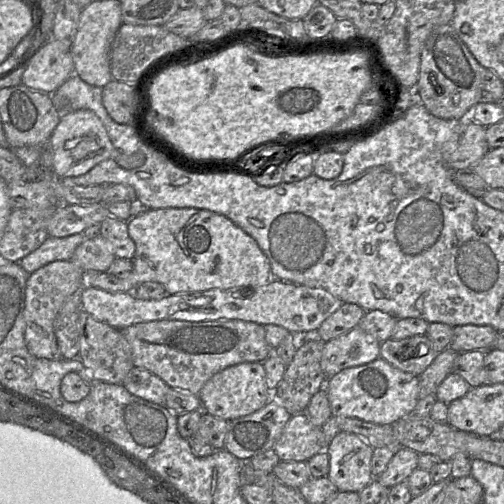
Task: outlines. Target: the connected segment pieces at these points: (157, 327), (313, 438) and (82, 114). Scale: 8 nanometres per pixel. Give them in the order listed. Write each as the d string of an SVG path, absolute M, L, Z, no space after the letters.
M160 320L142 322L119 330L131 346L134 367L150 371L171 388L188 391L196 396L217 372L240 363L263 363L274 351L266 342L264 326L242 320Z
M305 412L290 417L272 449L280 461L307 462L327 445L328 439L322 428L314 425Z
M87 109L62 113L49 142L53 151L51 170L59 178L81 176L112 154L112 144L105 127L97 115Z

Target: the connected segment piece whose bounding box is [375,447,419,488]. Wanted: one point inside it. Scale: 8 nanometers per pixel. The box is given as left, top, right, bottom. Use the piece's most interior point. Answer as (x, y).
(405, 461)

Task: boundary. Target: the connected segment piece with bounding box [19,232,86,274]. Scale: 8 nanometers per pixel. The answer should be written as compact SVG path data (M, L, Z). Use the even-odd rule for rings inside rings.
M82 233L66 237L48 237L37 249L19 261L19 265L32 273L54 261L71 260L75 249L86 240Z

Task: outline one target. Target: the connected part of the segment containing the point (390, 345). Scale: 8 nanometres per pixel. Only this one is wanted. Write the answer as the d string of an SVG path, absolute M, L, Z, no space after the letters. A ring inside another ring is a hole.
M427 335L388 339L380 345L380 357L398 370L415 375L420 375L437 354Z

